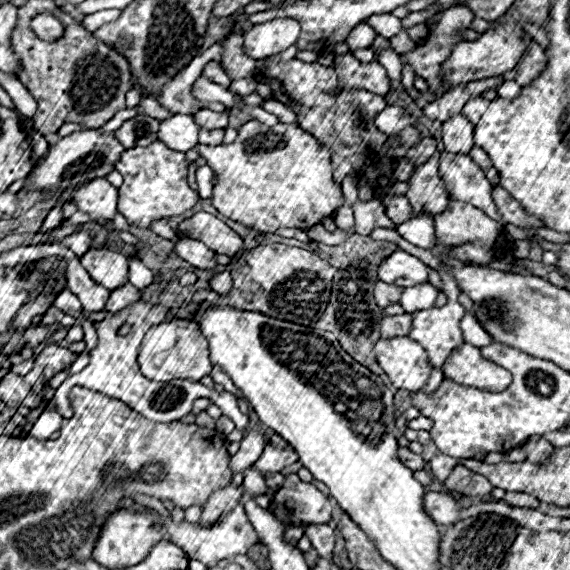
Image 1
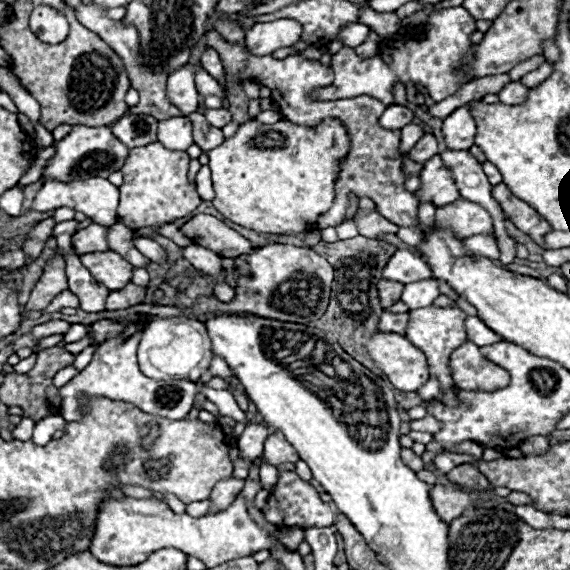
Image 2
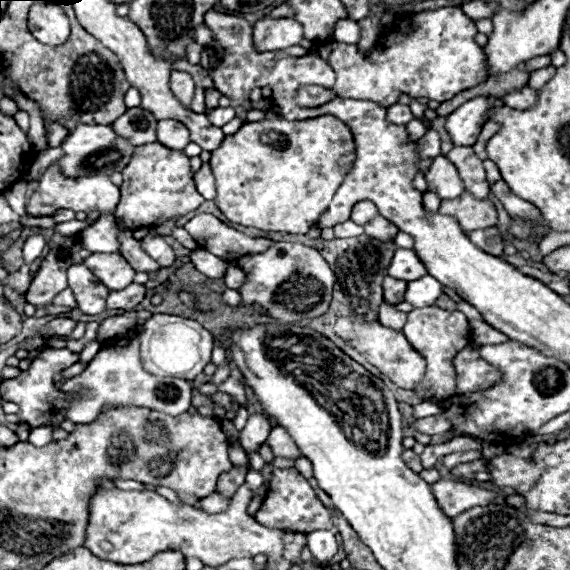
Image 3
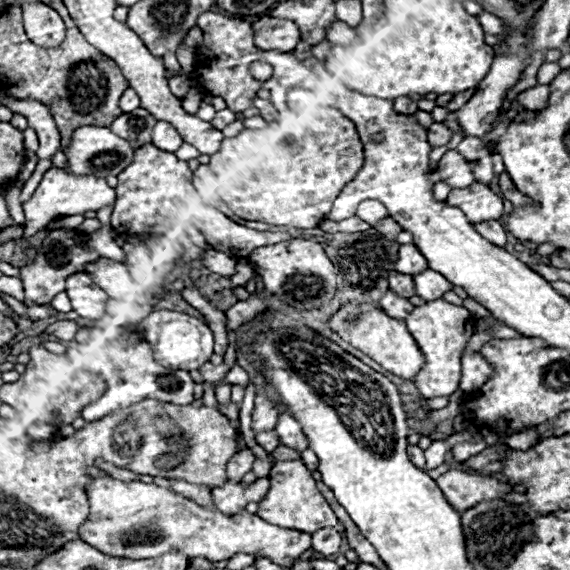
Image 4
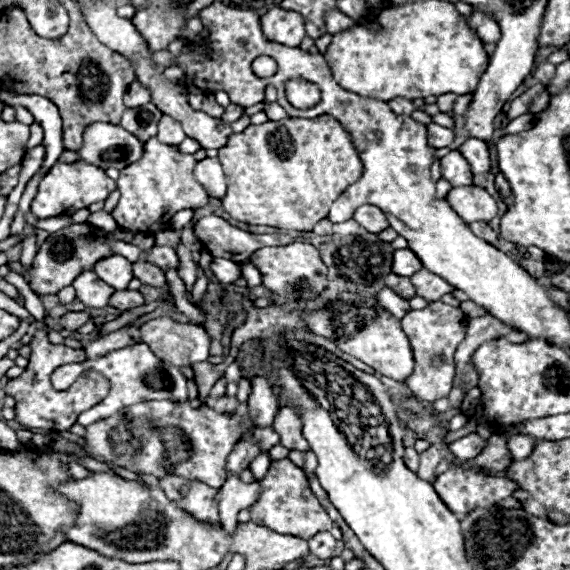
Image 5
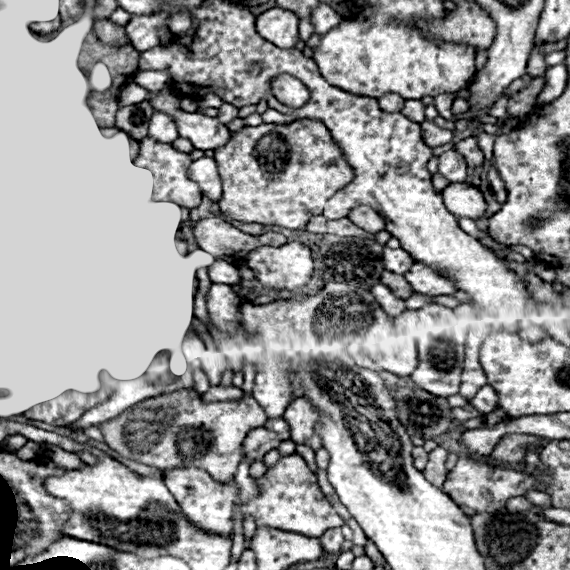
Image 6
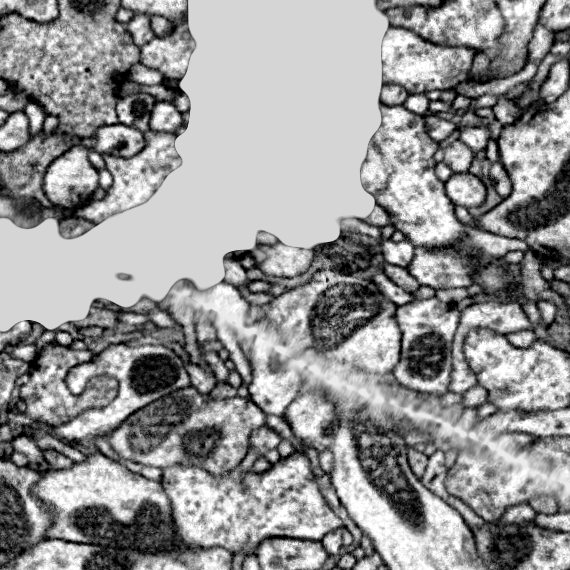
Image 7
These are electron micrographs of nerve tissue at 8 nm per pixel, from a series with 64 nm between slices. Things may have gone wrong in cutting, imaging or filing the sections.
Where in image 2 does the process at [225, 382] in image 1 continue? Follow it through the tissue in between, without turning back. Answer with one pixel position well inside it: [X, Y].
[219, 368]

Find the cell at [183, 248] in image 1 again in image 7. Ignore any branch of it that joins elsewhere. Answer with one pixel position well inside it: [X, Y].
[230, 270]

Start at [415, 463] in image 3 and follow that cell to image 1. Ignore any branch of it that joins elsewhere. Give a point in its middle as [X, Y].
[414, 462]

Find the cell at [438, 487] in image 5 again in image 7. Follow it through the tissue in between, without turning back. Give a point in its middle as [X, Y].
[485, 484]

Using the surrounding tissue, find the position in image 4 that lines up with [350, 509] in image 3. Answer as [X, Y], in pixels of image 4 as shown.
[354, 505]

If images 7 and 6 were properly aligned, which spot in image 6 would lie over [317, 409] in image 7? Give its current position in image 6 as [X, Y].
[318, 406]

